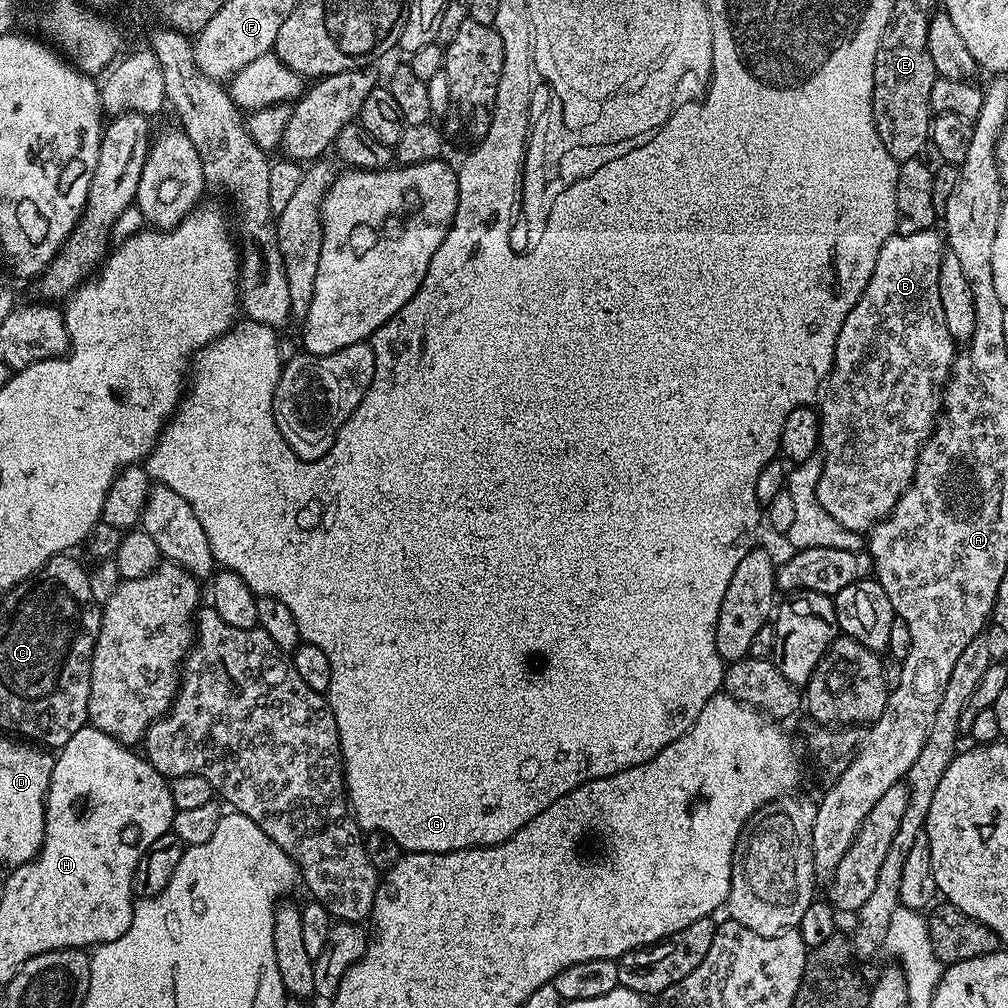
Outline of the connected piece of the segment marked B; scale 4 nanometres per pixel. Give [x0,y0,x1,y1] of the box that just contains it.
[816,227,950,533]

